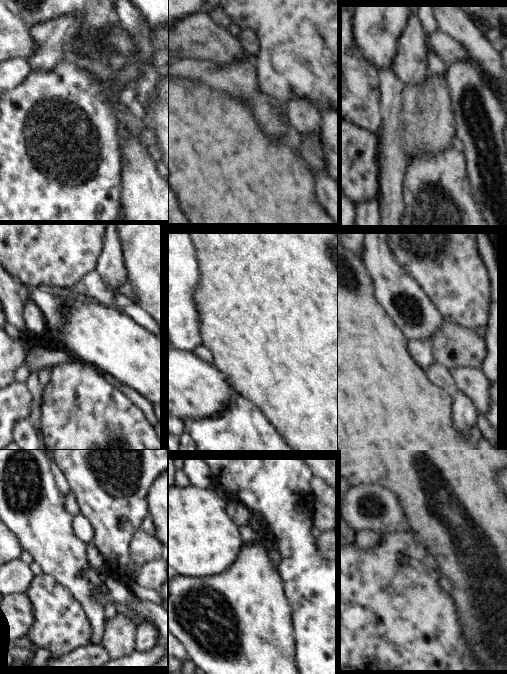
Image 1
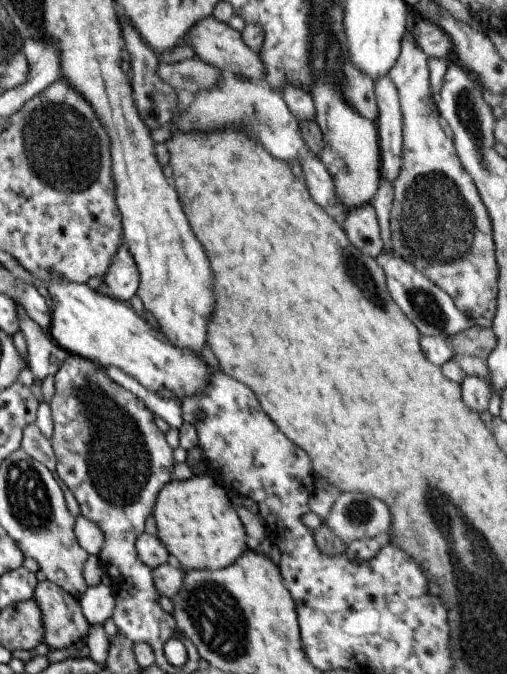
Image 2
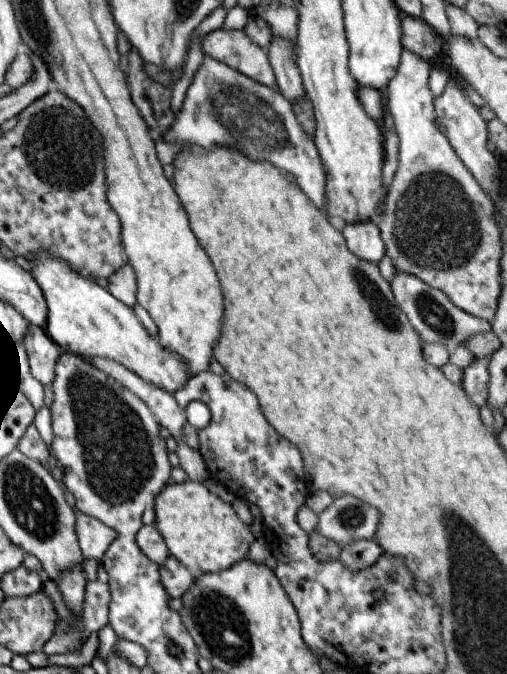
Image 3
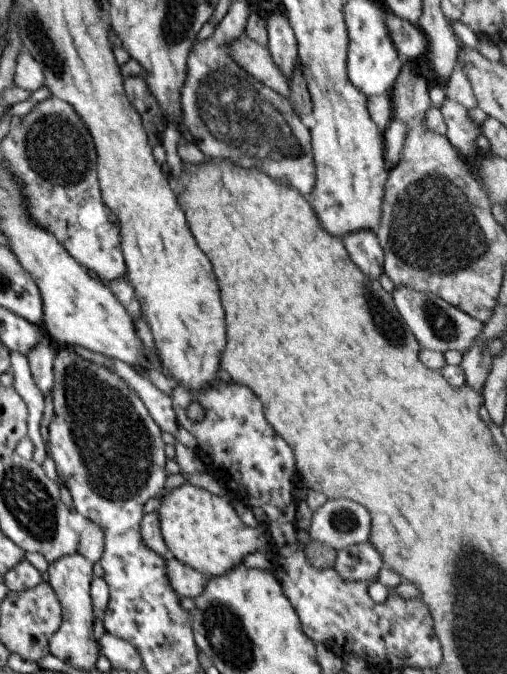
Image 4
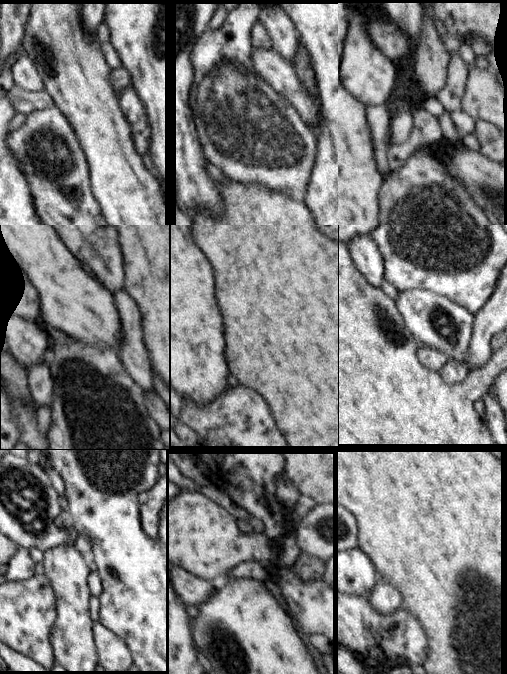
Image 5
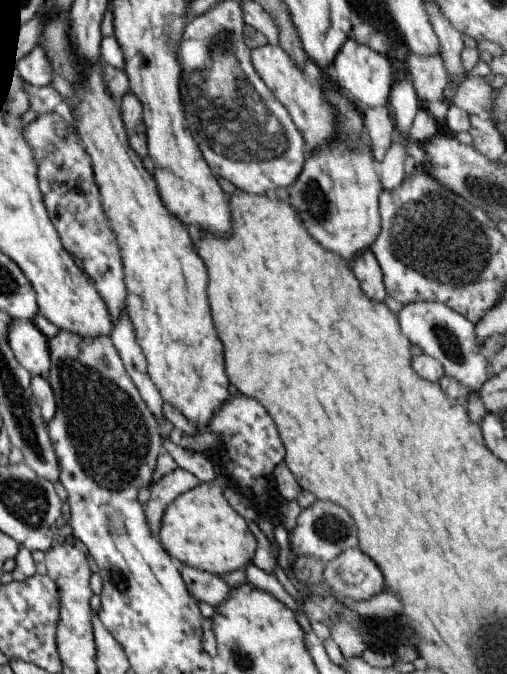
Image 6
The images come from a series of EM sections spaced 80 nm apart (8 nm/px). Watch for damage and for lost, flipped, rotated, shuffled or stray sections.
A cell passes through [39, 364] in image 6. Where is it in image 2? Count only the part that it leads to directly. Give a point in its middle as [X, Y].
[2, 309]

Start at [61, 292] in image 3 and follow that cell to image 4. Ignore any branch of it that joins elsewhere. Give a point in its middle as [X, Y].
[79, 312]

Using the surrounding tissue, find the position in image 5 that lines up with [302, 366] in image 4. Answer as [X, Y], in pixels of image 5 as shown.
[303, 362]

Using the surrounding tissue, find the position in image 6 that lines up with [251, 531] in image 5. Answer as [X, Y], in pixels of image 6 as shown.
[257, 526]

